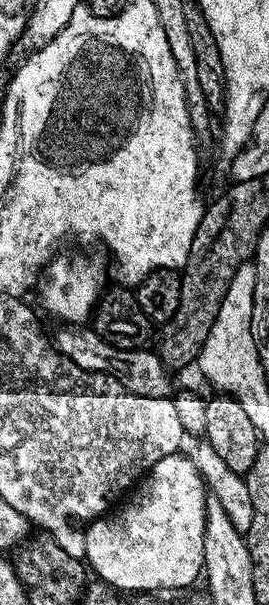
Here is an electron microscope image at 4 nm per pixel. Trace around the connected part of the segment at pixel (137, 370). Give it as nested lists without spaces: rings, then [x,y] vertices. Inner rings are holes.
[[[67,324],[62,327],[54,345],[59,353],[71,358],[82,370],[101,370],[108,374],[114,374],[123,387],[137,396],[149,396],[150,398],[171,398],[171,378],[168,367],[163,365],[158,353],[151,348],[120,348],[112,344],[104,335],[96,334],[91,328],[76,328]]]

